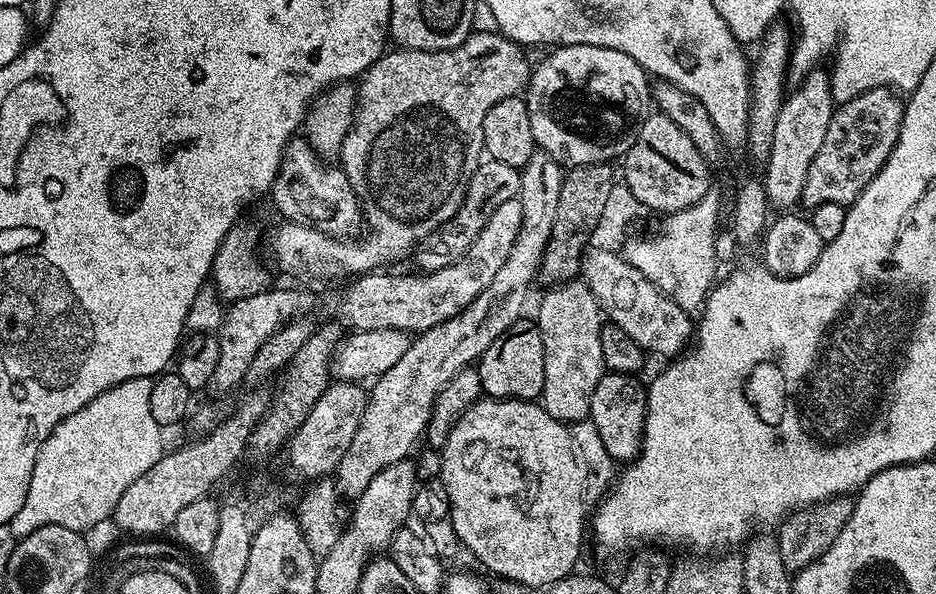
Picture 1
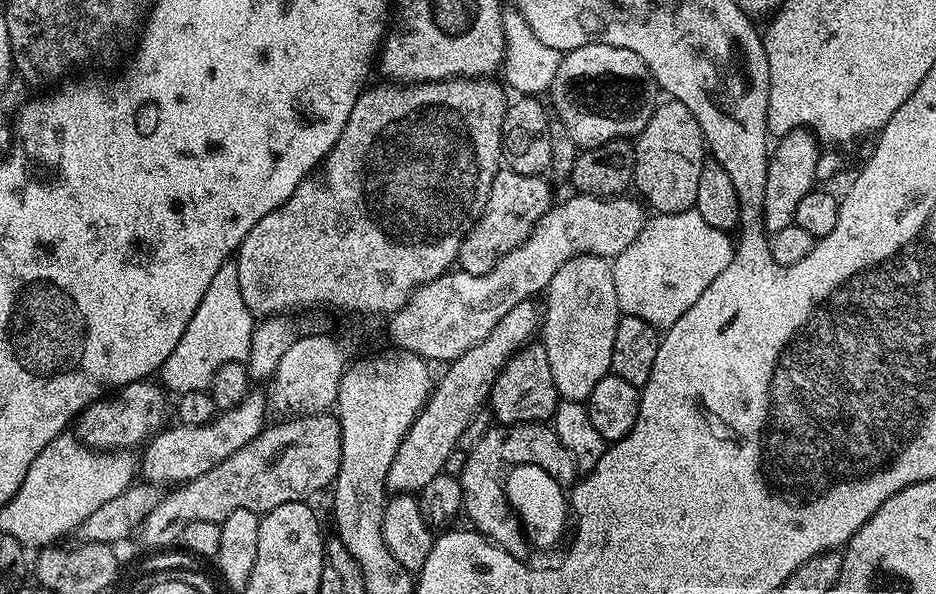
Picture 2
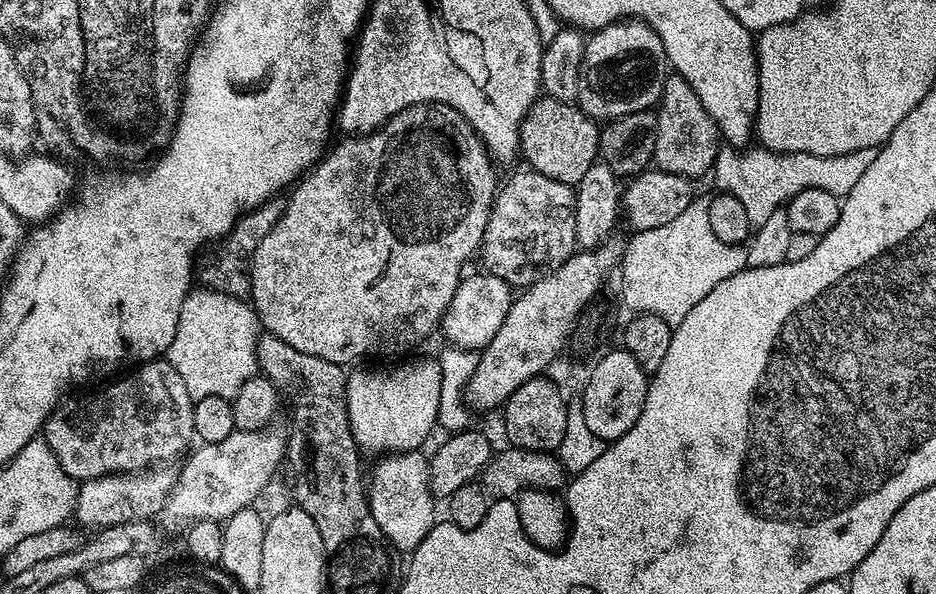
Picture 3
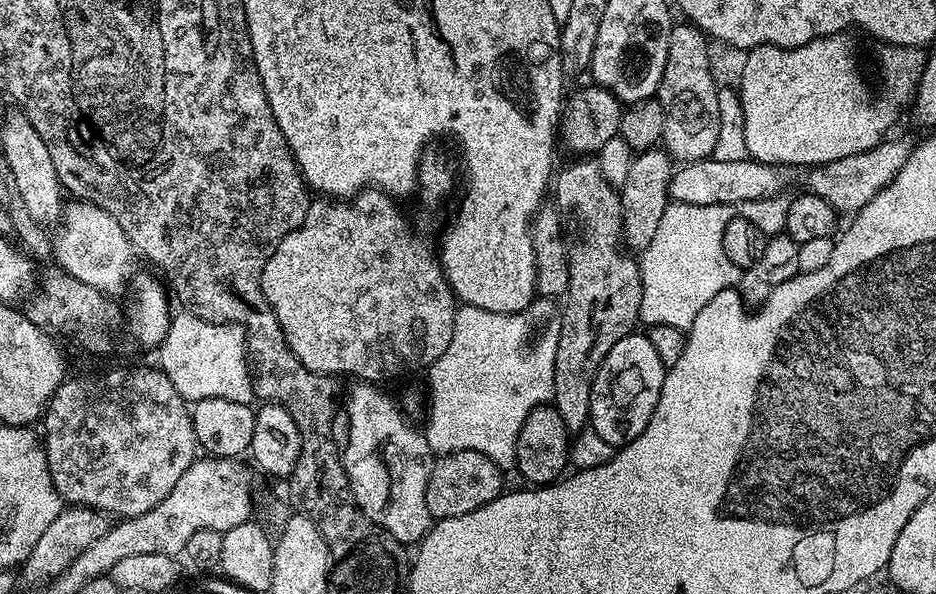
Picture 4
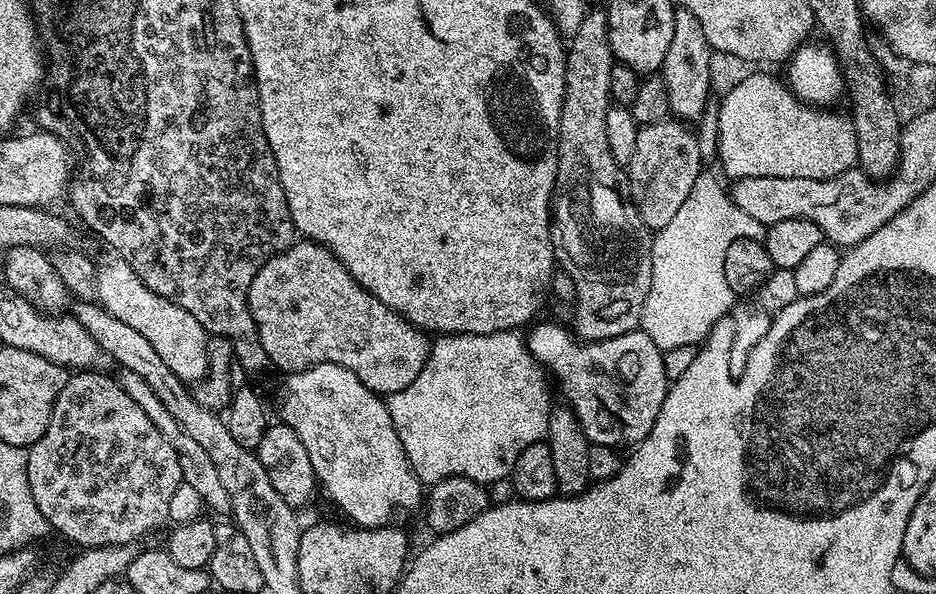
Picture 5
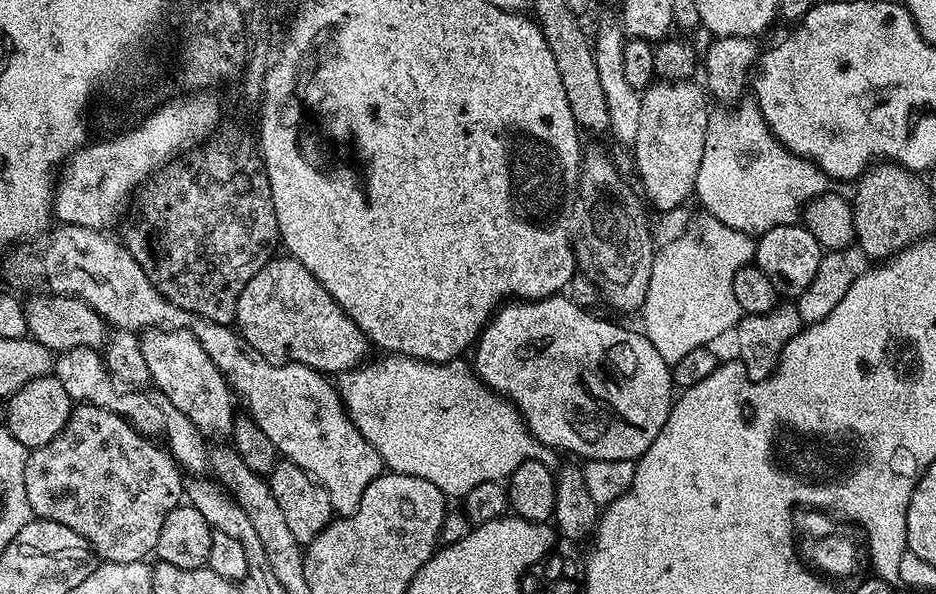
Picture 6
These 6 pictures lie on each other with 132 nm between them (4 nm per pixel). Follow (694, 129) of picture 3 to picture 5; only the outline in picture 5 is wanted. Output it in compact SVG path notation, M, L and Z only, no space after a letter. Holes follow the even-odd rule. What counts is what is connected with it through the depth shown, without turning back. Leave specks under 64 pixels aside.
M684 8L676 9L674 34L670 37L670 50L666 50L662 77L669 95L669 113L681 122L699 121L708 104L708 91L712 88L712 47L706 42L698 18Z

